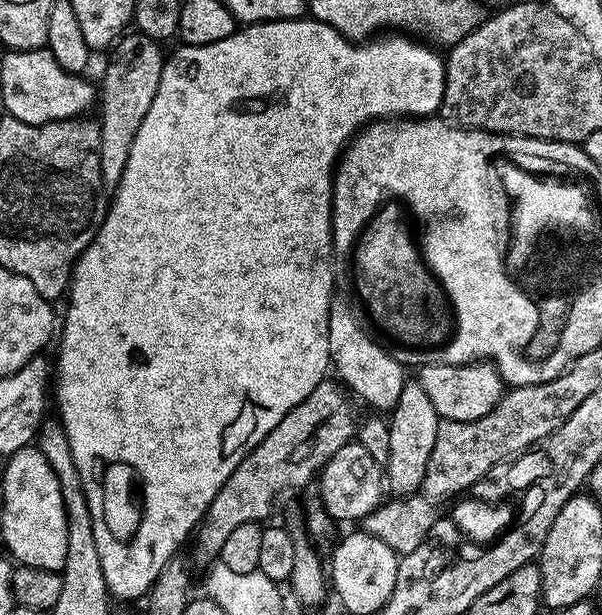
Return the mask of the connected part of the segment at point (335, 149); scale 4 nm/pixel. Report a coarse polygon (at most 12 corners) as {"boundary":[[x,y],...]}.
{"boundary":[[178,45],[57,414],[144,599],[331,370],[333,175],[445,58]]}

